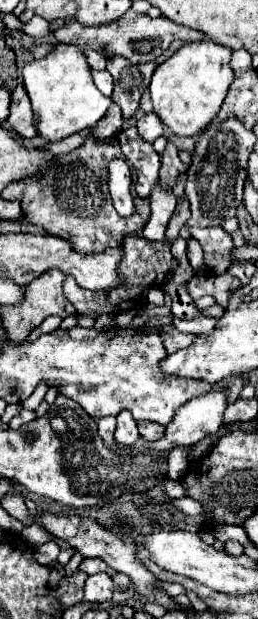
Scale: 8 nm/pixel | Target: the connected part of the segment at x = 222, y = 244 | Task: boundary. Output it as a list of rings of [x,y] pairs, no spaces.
[[[219,226],[193,228],[191,234],[193,234],[193,238],[199,240],[203,252],[205,252],[205,266],[217,274],[225,272],[229,268],[229,254],[233,250],[231,236]]]

